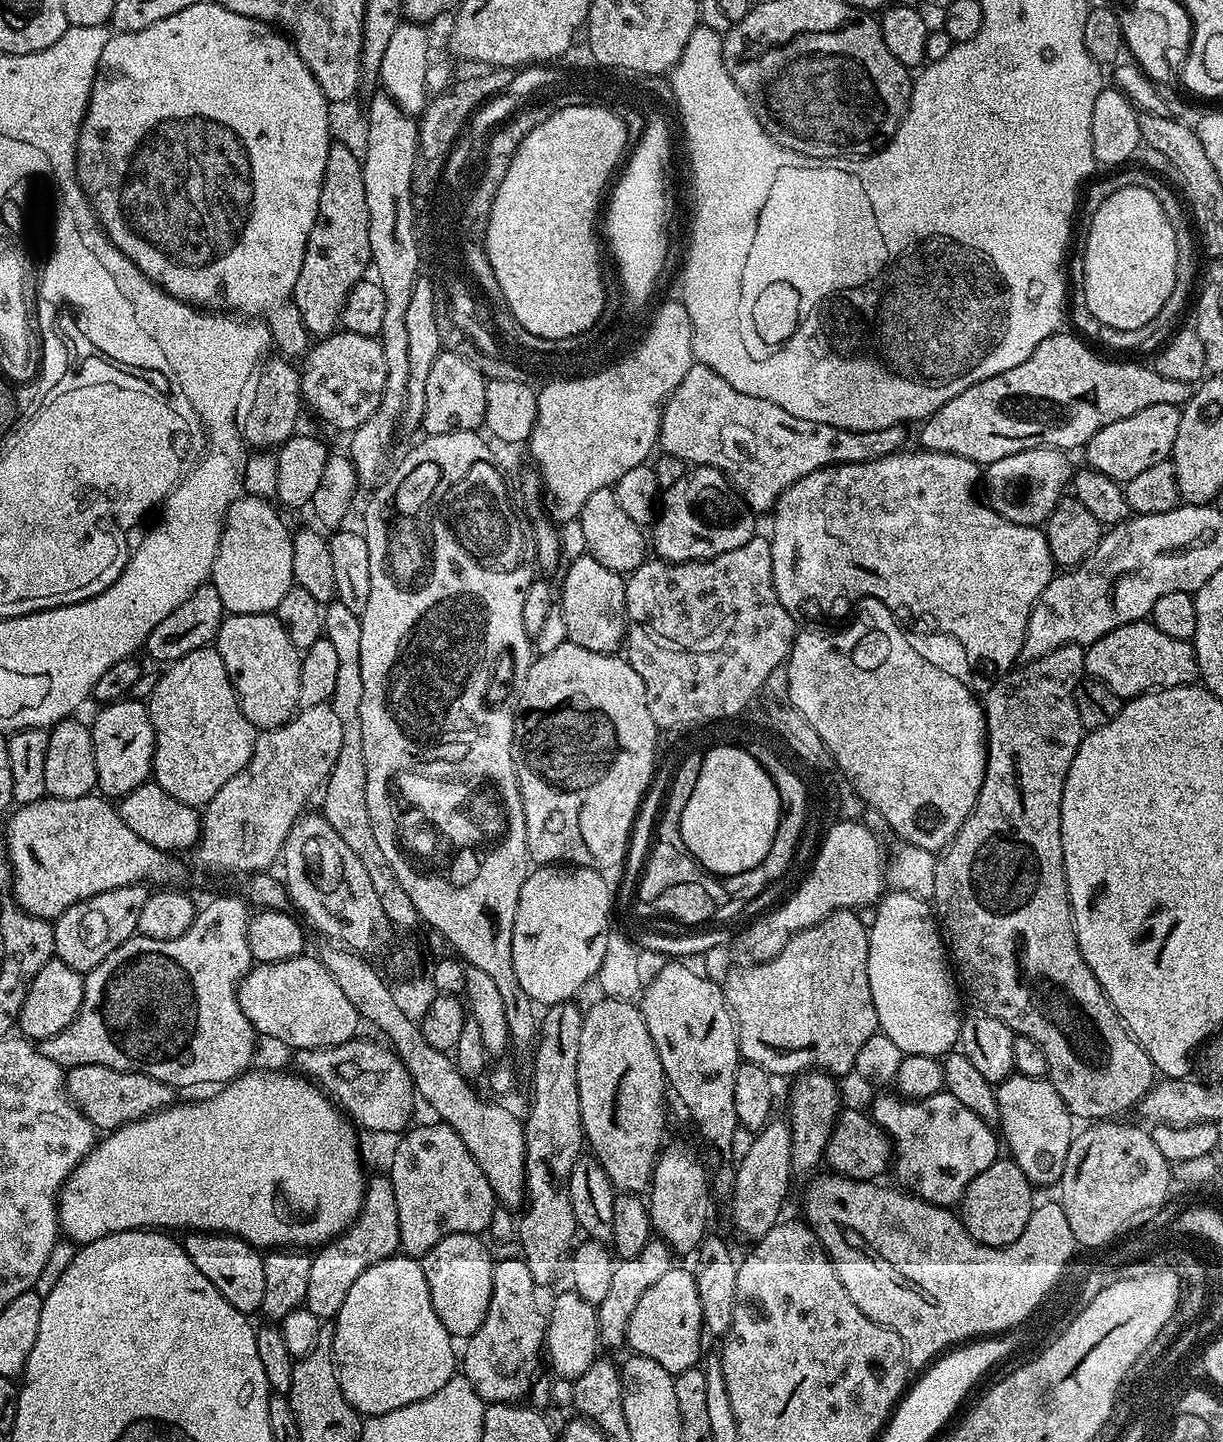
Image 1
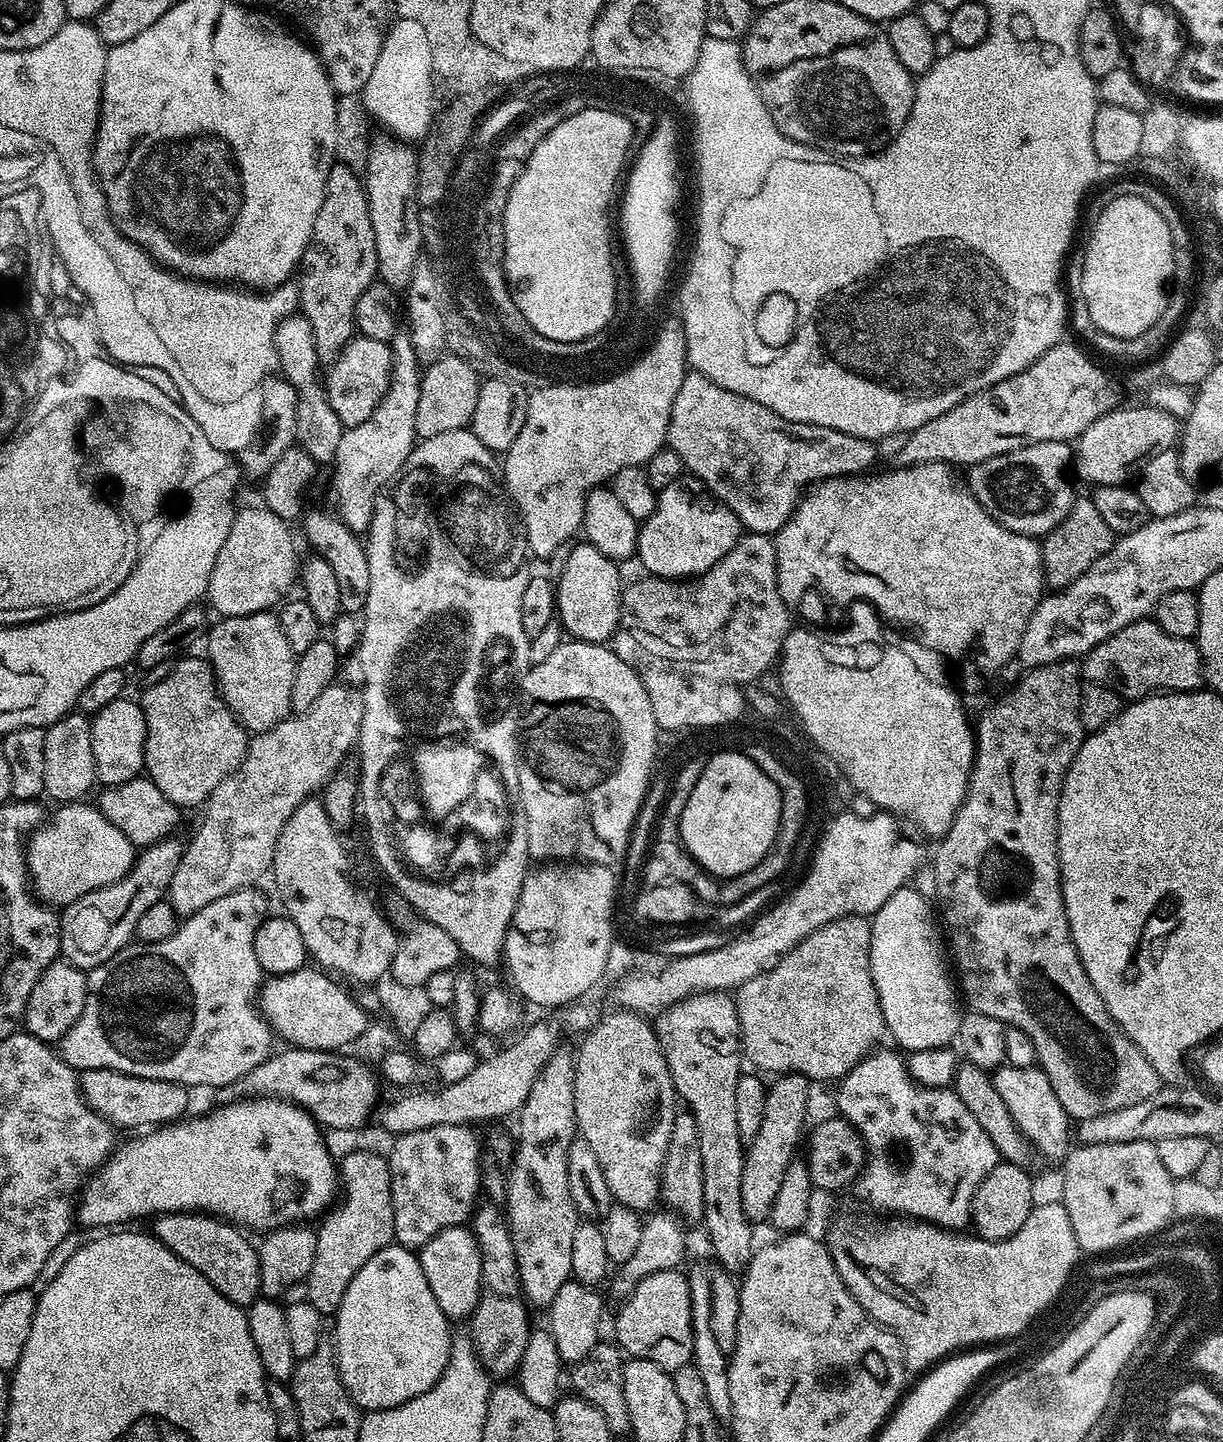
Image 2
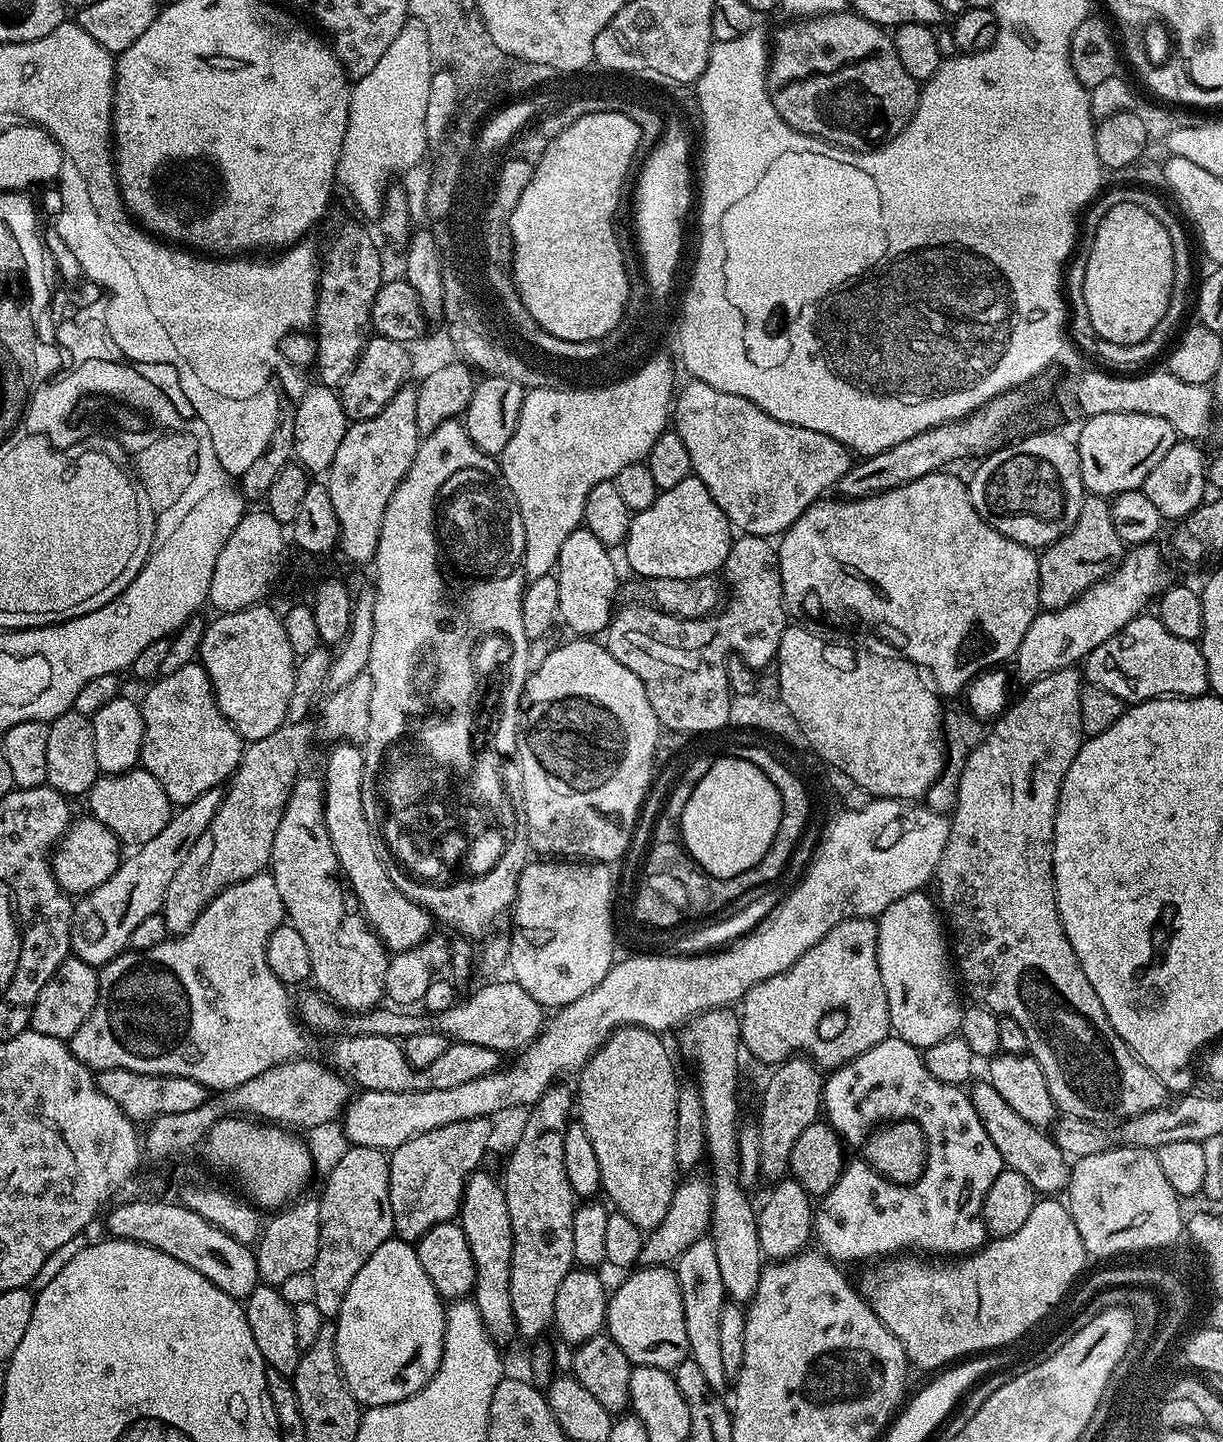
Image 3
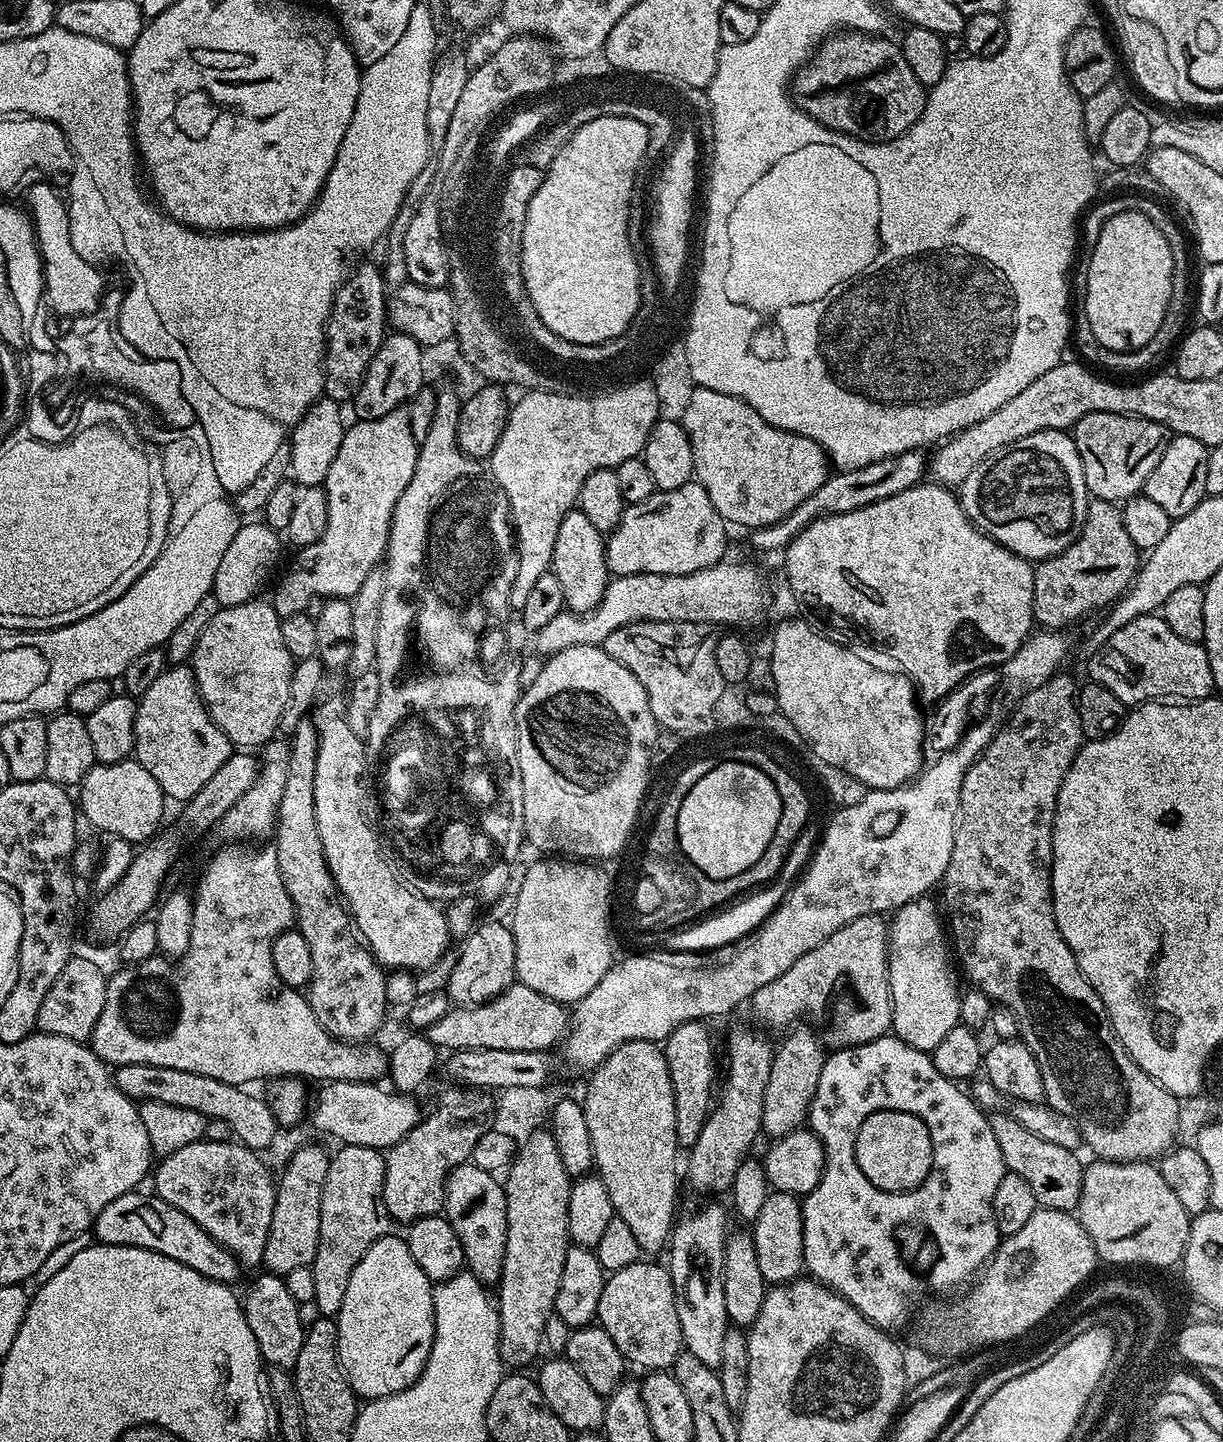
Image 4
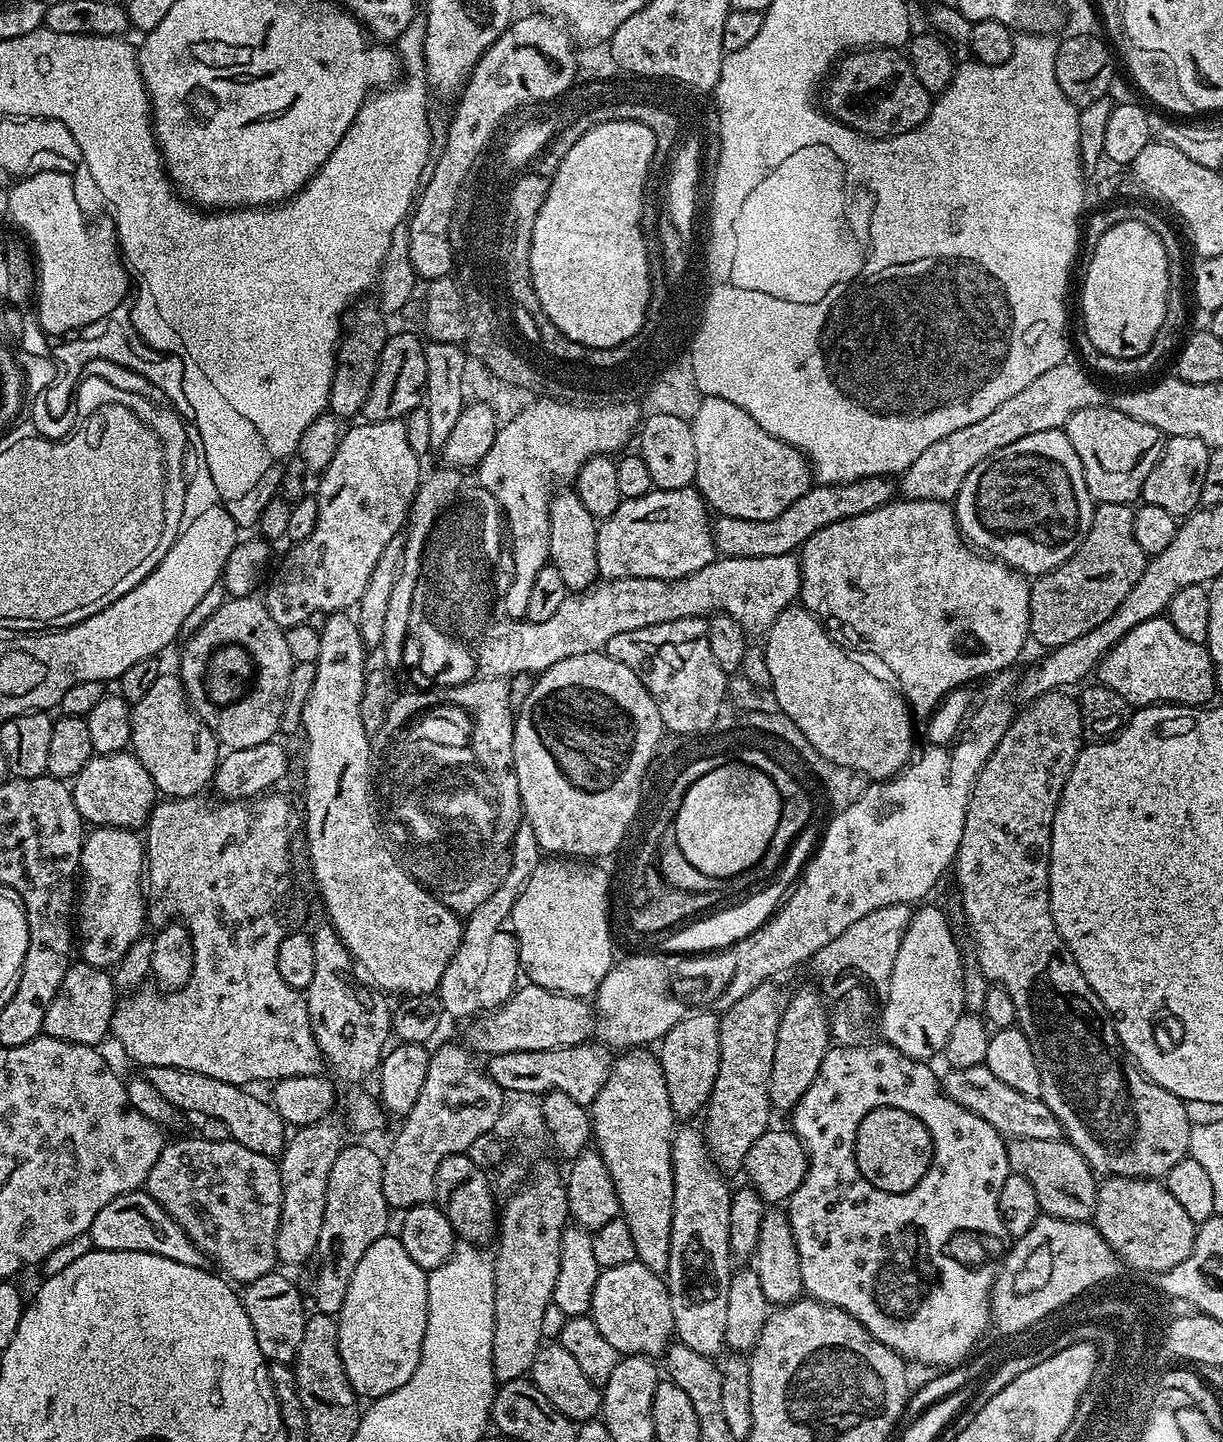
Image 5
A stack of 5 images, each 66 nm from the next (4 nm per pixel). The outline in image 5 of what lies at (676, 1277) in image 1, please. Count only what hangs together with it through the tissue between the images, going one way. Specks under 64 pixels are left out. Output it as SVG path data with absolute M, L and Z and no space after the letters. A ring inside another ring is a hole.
M638 1259L601 1271L598 1282L594 1282L590 1315L594 1326L598 1326L598 1331L610 1341L610 1346L614 1346L614 1350L626 1356L659 1357L674 1336L674 1314L670 1310L670 1294L665 1277L654 1274L654 1270L646 1270L646 1266L642 1266Z

